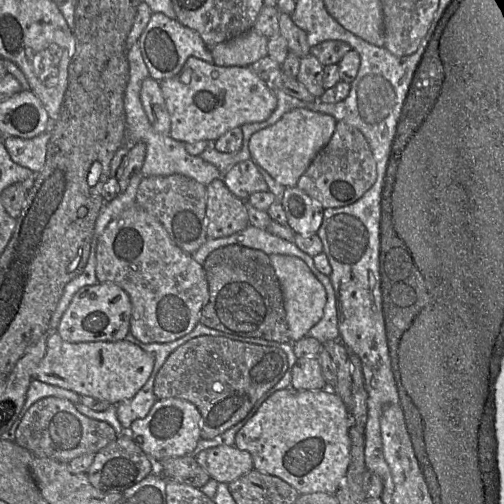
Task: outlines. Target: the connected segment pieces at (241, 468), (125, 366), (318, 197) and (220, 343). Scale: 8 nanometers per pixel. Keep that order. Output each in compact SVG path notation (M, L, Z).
M235 445L205 449L196 456L196 461L219 483L230 483L254 469L251 454Z
M51 331L47 335L45 356L33 379L117 405L136 395L149 379L153 367L154 356L125 339L69 343L57 331Z
M337 121L326 146L299 178L297 186L322 208L341 208L358 201L376 181L376 162L364 135L355 127Z
M201 335L169 355L156 375L154 394L158 400L179 398L194 404L201 414L201 438L213 439L243 420L287 368L287 355L280 348Z

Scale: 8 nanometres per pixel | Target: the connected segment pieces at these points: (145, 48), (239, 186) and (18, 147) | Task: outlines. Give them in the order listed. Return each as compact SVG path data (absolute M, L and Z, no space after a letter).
M153 12L149 23L138 40L138 44L148 68L149 77L157 81L177 76L191 56L214 64L210 47L206 45L199 33L163 13Z
M251 159L235 164L222 176L222 180L228 189L242 200L247 200L254 192L269 191L267 183Z
M50 130L33 138L4 136L4 145L11 159L18 165L29 168L34 174L39 173L45 164Z

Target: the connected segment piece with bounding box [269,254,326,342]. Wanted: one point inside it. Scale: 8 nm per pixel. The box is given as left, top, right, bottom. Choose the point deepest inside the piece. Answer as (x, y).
(304, 296)

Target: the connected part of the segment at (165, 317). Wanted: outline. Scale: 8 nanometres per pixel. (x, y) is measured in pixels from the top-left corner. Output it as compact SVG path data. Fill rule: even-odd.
M137 204L127 207L105 228L96 248L96 277L100 283L120 286L132 303L130 333L142 343L169 343L200 323L200 312L208 300L208 282L203 265L181 250L159 220Z

